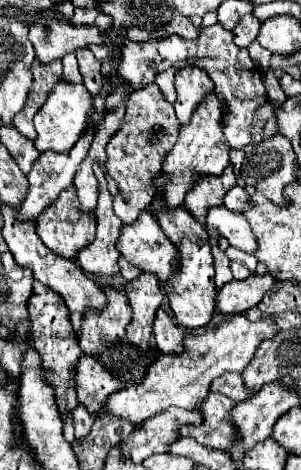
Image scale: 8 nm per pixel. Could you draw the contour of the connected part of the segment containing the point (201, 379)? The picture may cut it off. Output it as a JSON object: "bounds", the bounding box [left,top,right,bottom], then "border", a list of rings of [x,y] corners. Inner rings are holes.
{"bounds":[98,315,278,425],"border":[[[232,315],[220,321],[218,325],[196,333],[194,337],[186,337],[186,353],[182,355],[158,355],[158,359],[148,367],[146,379],[140,385],[130,385],[112,393],[98,417],[112,415],[126,419],[134,425],[142,423],[146,417],[156,415],[168,407],[182,407],[182,409],[196,409],[198,403],[208,395],[210,381],[224,375],[224,373],[242,373],[248,363],[254,359],[256,349],[264,339],[272,339],[278,333],[276,321],[272,315],[262,317],[258,321],[250,321],[246,315]]]}

